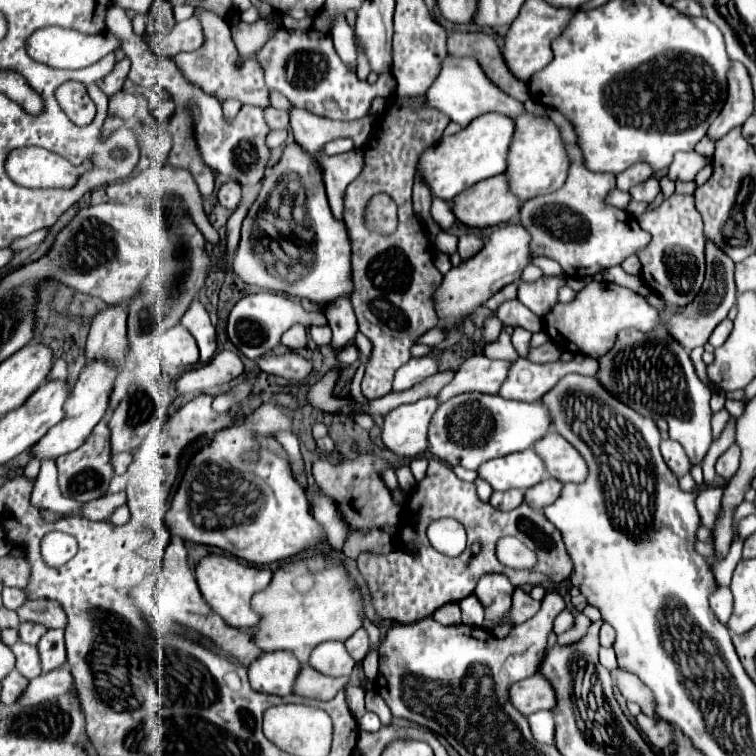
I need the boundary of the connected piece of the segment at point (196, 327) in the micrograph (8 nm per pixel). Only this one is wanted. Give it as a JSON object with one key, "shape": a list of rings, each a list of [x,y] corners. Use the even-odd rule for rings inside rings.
{"shape":[[[198,297],[188,307],[188,313],[184,313],[182,325],[194,335],[194,339],[198,343],[198,347],[200,347],[200,361],[208,363],[212,359],[214,351],[216,351],[216,329],[210,323],[208,311],[204,309],[204,305],[200,303]]]}

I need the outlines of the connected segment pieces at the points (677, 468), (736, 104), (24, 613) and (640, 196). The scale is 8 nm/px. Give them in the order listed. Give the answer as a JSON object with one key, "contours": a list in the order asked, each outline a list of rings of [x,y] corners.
{"contours":[[[[672,439],[662,441],[660,451],[662,451],[662,457],[664,457],[666,465],[670,467],[670,471],[676,477],[682,477],[684,473],[690,471],[690,461],[688,461],[688,457],[686,457],[686,453],[684,453],[684,449],[678,441],[672,441]]],[[[732,61],[732,69],[728,71],[728,99],[716,121],[710,125],[708,135],[712,139],[722,139],[730,129],[744,125],[752,111],[754,111],[752,81],[744,65],[740,65],[740,61]]],[[[46,599],[28,601],[24,607],[18,609],[18,615],[20,615],[22,621],[42,623],[48,629],[52,629],[52,627],[66,627],[64,609],[60,609],[60,603],[56,603],[56,601],[46,601]]],[[[650,177],[648,181],[644,181],[644,183],[640,183],[640,185],[634,185],[634,187],[630,189],[632,199],[636,199],[636,201],[646,201],[646,203],[652,203],[658,193],[660,193],[660,185],[658,185],[658,179],[656,179],[656,177]]]]}

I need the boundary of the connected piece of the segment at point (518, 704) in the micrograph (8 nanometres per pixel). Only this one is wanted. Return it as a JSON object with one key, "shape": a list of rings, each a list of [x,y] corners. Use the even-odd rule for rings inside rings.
{"shape":[[[532,675],[510,687],[510,701],[514,709],[528,717],[540,709],[552,709],[556,705],[556,695],[546,679],[540,679],[540,675]]]}

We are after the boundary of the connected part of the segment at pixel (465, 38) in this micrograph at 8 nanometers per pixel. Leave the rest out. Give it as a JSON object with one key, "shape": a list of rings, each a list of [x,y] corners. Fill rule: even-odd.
{"shape":[[[480,31],[450,33],[448,35],[448,53],[452,53],[452,57],[476,57],[476,61],[484,69],[484,75],[488,75],[488,79],[494,85],[504,89],[504,93],[508,93],[510,97],[516,97],[522,103],[530,97],[526,83],[518,81],[508,71],[508,67],[502,59],[500,47],[496,45],[496,41],[490,35],[480,33]]]}

